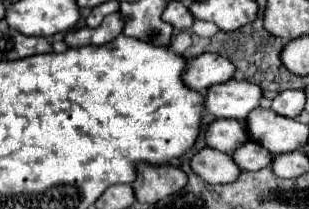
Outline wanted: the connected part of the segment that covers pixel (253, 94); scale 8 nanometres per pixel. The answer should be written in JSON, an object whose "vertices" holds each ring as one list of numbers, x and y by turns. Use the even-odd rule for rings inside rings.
{"vertices":[[227,81,209,87,203,93,203,107,207,113,225,119,245,121,245,117,259,105,261,89,249,81]]}

